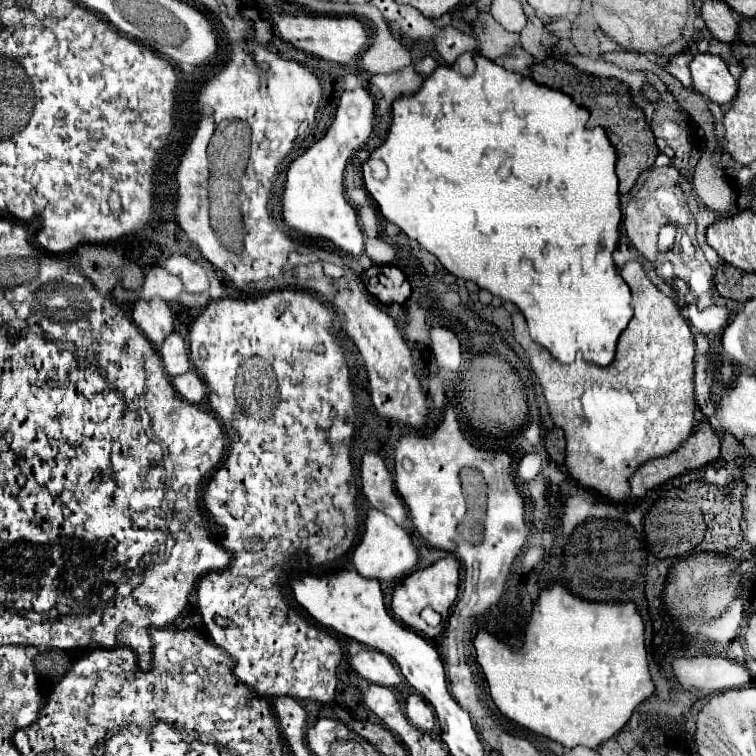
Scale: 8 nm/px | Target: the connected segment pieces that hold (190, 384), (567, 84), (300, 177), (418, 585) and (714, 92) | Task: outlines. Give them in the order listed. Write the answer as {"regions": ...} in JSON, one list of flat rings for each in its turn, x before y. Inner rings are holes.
{"regions":[[[189,370,181,376,175,376,173,386,185,400,189,400,193,404,199,404,207,392,207,386,203,384,203,380,199,378,199,374,195,370]],[[547,58,543,62,537,62,531,66,531,78,539,84,545,84,549,88,561,90,569,94,577,104,585,106,591,112,591,120,597,126,603,126,617,148,617,176,619,176,619,190,621,194,627,194,639,174,643,170,649,170,655,164,655,158,659,154,659,148,655,144,655,136,649,128,649,122,643,114,643,110,637,108,637,104,631,98,631,90,625,82,613,80,613,78,597,78,589,76,581,70,577,70,573,64,567,64,563,60]],[[363,88,343,92,335,120,329,126,327,134,319,142,315,142,305,154,291,162,283,190,283,218,291,228,309,236,323,236,353,256,363,252,365,234,357,222,359,218,355,208,345,200,343,172,353,152,369,142,373,134,373,122,375,102,371,94]],[[445,556,441,560,437,560,435,564,413,572,409,578,405,578,395,590,393,590,393,602,391,602,391,610,393,614,409,628,413,628,417,634,423,634,427,638,435,638,441,630,443,624,447,622,449,616,449,608,453,606,455,598,459,594,459,560,455,556],[423,608,433,608,435,612,439,612,443,616,443,622,437,628,431,628,425,624,425,620,421,620,421,610]],[[697,54,689,68,695,92,707,96,717,104,727,104,735,98,737,82,719,56]]]}

